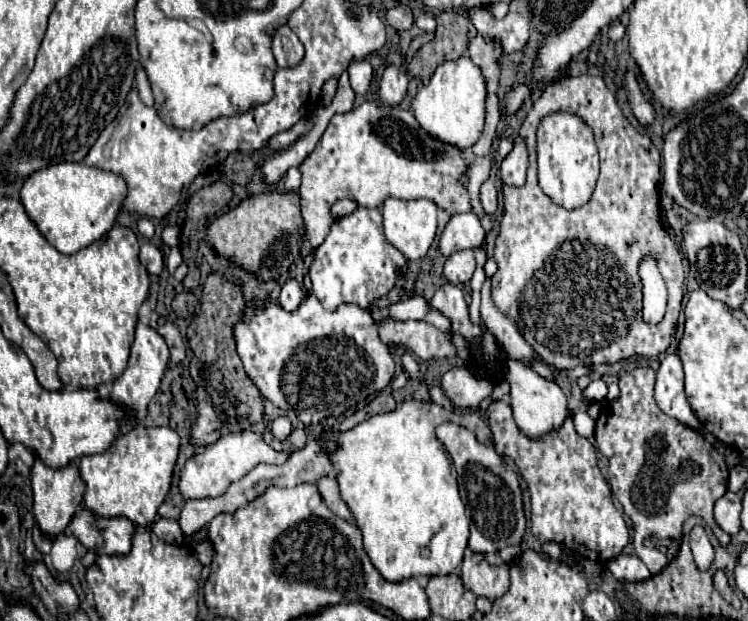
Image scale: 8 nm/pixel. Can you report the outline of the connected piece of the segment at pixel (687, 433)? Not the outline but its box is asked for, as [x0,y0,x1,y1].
[594,367,730,549]

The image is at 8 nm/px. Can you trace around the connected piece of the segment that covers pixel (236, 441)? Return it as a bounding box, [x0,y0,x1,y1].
[180,431,288,499]

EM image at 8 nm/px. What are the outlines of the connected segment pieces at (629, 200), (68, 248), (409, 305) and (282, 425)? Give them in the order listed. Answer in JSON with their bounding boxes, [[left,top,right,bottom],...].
[[492,75,684,369],[20,163,126,255],[374,297,444,327],[272,415,292,441]]

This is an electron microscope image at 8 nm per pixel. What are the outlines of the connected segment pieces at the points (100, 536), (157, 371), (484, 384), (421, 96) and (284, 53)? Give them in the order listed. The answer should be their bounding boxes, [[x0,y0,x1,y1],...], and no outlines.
[[68,507,134,555],[110,321,168,421],[442,367,492,409],[412,55,486,149],[272,27,304,67]]

